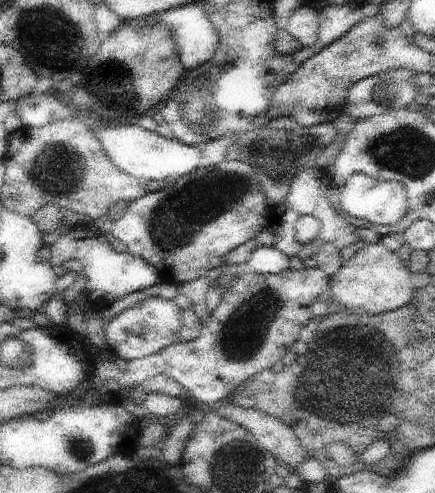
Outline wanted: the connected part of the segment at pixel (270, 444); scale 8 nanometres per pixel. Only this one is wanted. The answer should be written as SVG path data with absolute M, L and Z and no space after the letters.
M230 399L224 401L216 411L220 416L249 430L258 439L262 448L270 452L292 473L296 473L296 468L309 458L294 431L282 420L253 408L236 406Z

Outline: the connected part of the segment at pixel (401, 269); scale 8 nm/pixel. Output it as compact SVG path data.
M381 241L363 244L361 249L342 268L334 278L330 278L333 300L337 300L342 308L363 308L366 313L376 315L408 306L414 298L416 288L412 283L412 274L408 264L402 261L396 252L388 249Z

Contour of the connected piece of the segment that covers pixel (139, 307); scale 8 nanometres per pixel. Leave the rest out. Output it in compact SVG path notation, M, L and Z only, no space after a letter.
M147 296L132 308L127 308L107 321L106 340L113 357L136 360L174 344L182 326L182 309L174 299Z

